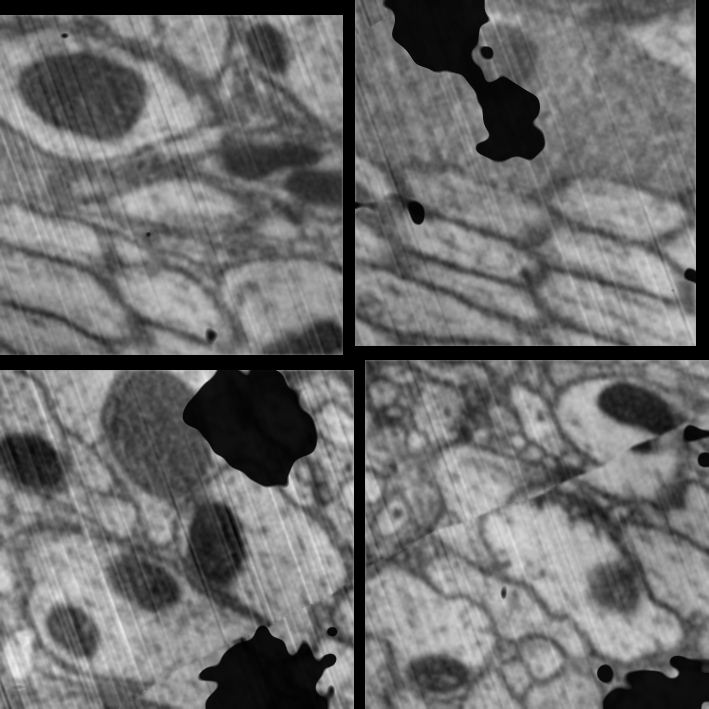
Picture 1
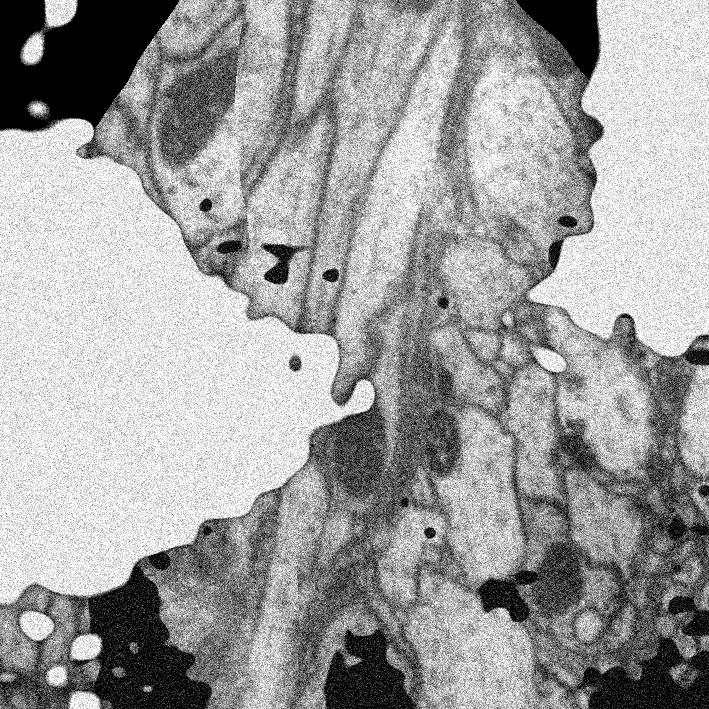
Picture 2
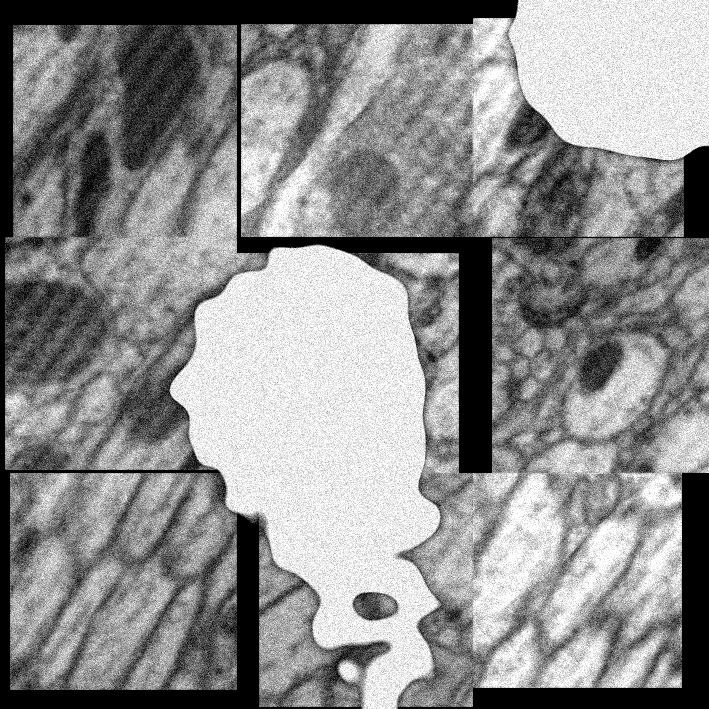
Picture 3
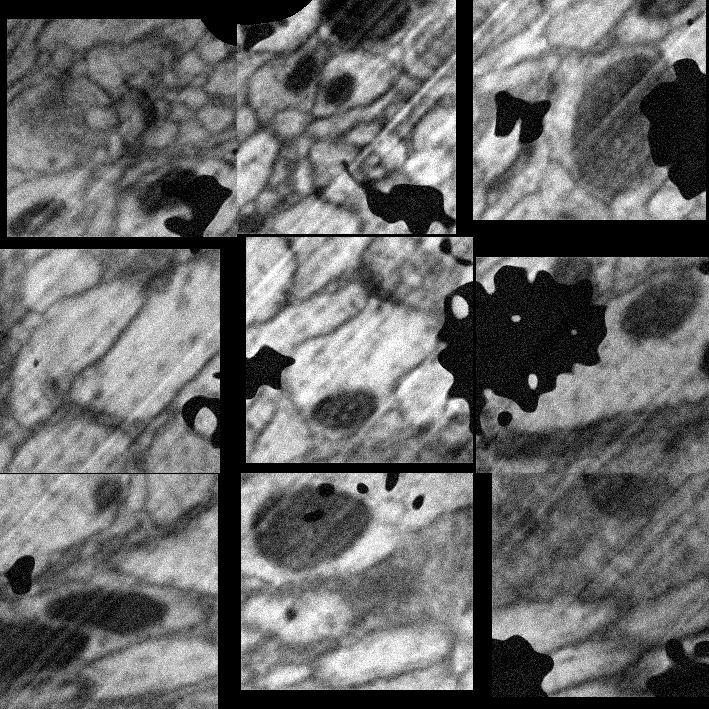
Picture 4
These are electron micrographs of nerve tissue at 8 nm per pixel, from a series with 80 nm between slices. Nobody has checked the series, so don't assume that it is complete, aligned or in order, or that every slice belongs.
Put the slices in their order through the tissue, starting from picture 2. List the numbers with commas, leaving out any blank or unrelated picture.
2, 3, 4, 1

